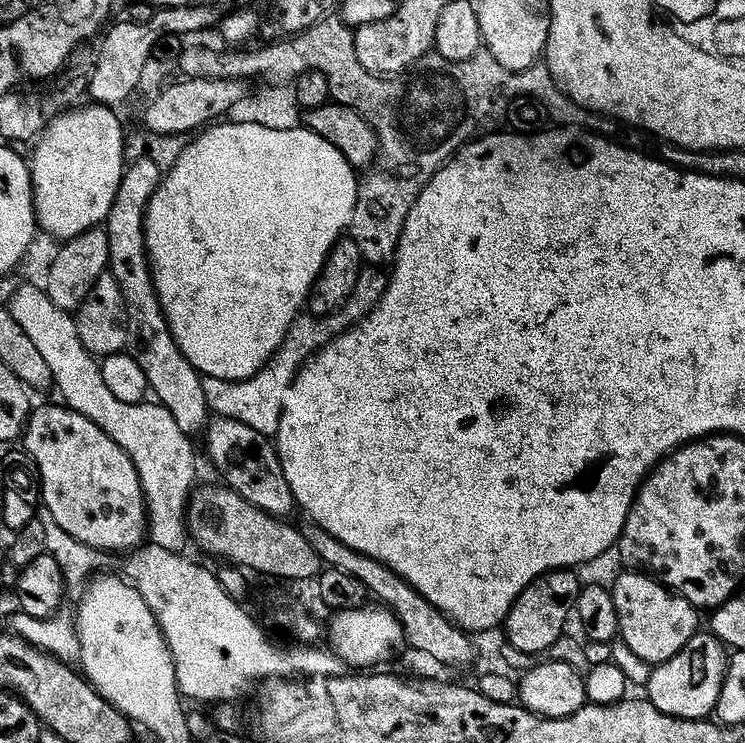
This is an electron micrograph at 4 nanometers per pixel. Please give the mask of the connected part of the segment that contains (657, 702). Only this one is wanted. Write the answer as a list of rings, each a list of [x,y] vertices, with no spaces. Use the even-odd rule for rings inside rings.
[[[698,634],[674,658],[653,667],[646,685],[646,698],[662,714],[670,714],[679,720],[708,720],[718,706],[722,686],[726,682],[729,649],[711,634]]]

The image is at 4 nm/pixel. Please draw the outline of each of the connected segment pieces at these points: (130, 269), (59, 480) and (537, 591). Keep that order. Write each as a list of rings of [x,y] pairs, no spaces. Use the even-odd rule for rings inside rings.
[[[134,161],[124,170],[122,186],[118,186],[118,198],[106,221],[106,231],[110,242],[108,267],[110,275],[122,286],[122,298],[126,298],[128,311],[127,351],[137,360],[146,374],[151,395],[174,416],[179,429],[188,437],[195,437],[205,431],[210,419],[210,409],[204,393],[204,382],[200,373],[190,366],[186,354],[178,350],[174,334],[168,325],[158,290],[152,281],[152,265],[148,262],[148,247],[144,233],[144,220],[148,217],[148,207],[154,194],[160,189],[162,170],[152,161]]]
[[[60,404],[39,405],[24,427],[22,448],[38,473],[43,507],[48,507],[67,539],[82,542],[100,554],[128,554],[145,543],[148,510],[138,470],[126,450],[90,418]]]
[[[570,570],[548,572],[535,580],[518,598],[504,623],[509,647],[520,653],[542,656],[551,651],[553,645],[565,635],[566,622],[575,611],[576,600],[580,595],[581,583]]]

